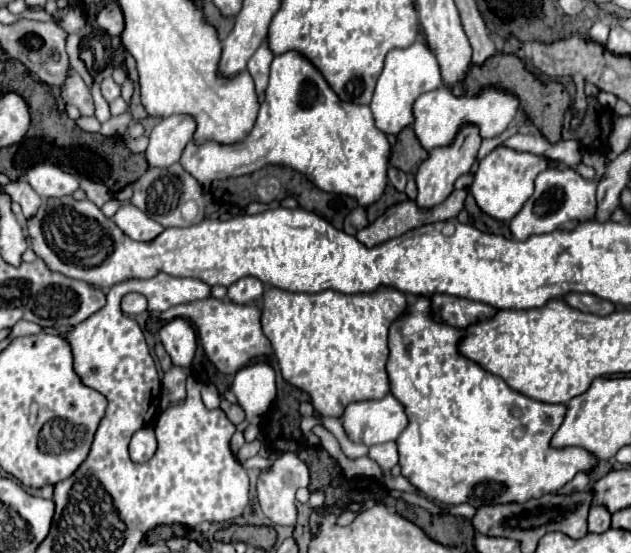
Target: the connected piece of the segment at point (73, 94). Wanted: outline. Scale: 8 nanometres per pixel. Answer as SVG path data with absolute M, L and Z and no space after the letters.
M71 70L65 86L61 88L61 96L67 104L75 104L83 116L93 116L91 90L85 86L85 82L75 70Z

